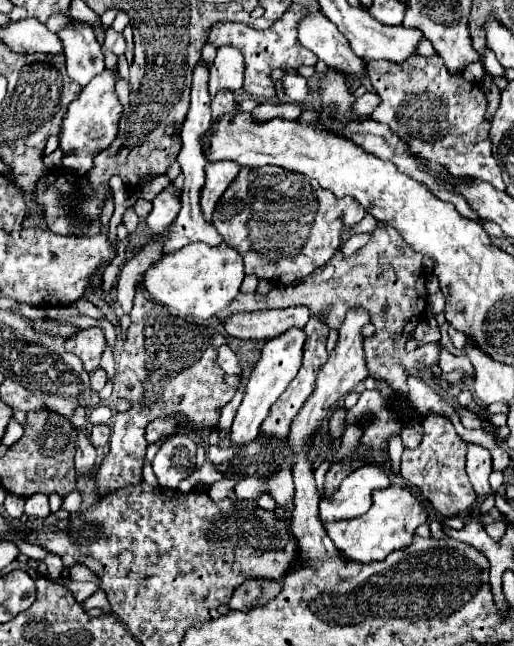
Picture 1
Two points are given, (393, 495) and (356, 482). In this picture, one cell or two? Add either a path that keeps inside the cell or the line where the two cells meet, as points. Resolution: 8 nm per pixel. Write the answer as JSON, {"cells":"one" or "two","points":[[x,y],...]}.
{"cells":"two","points":[[324,525],[353,520],[355,517],[365,514],[372,505],[371,495],[376,490],[383,490],[391,485]]}

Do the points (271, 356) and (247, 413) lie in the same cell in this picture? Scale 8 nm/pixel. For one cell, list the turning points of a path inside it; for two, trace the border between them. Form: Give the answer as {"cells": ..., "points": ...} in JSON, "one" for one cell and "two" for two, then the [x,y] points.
{"cells":"one","points":[[263,385]]}

